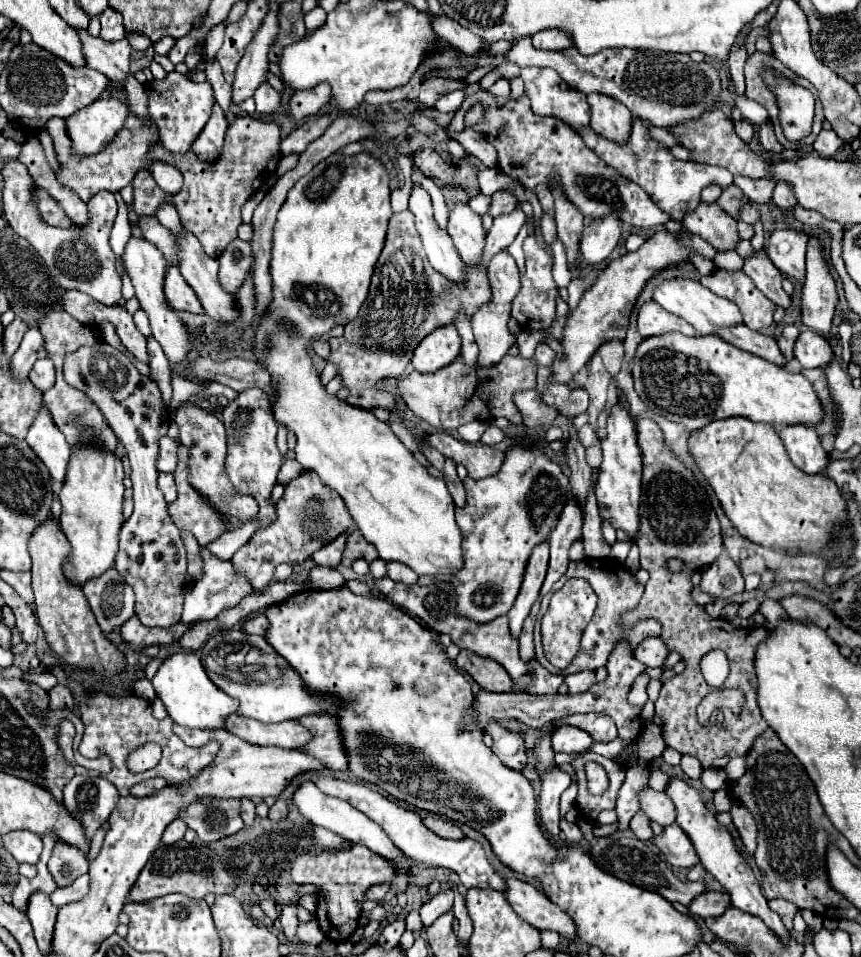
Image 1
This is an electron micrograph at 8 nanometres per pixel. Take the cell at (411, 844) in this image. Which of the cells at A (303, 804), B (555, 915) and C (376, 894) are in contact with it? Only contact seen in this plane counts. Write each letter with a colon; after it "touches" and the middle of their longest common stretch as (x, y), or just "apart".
A: touches (367, 818)
B: touches (505, 885)
C: apart

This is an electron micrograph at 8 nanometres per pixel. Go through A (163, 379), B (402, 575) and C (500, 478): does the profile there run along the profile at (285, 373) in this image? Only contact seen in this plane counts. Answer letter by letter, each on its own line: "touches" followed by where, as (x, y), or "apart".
A: apart
B: touches (405, 564)
C: touches (462, 539)

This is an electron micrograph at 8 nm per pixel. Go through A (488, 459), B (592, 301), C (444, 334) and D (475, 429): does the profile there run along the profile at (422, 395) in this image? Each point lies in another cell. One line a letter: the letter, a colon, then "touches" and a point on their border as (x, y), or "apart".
A: touches (439, 429)
B: touches (551, 361)
C: touches (438, 368)
D: touches (471, 421)

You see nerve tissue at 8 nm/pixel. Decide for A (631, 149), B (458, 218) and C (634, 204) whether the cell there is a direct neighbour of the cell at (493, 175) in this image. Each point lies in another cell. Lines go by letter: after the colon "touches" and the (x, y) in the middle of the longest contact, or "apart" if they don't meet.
A: apart
B: apart
C: touches (510, 177)

